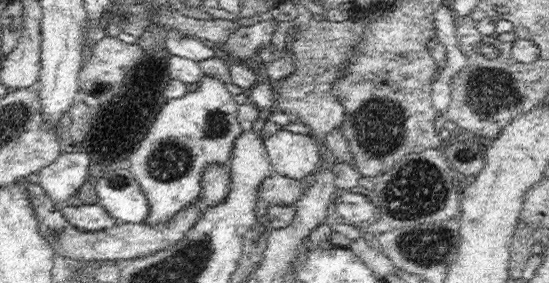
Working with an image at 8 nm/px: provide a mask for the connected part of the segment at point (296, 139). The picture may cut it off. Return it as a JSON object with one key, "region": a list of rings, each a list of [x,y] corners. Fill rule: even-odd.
{"region":[[[280,130],[265,140],[274,173],[301,180],[315,173],[321,164],[320,151],[309,136]]]}

